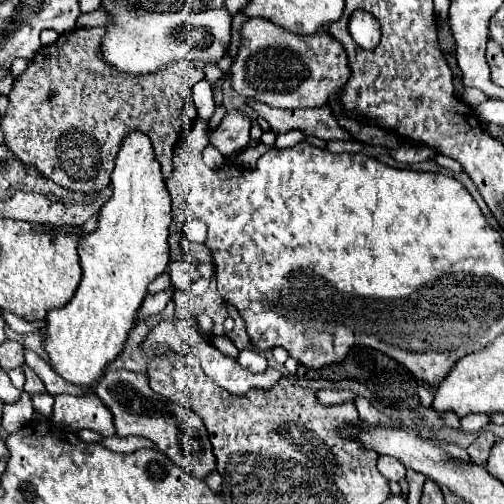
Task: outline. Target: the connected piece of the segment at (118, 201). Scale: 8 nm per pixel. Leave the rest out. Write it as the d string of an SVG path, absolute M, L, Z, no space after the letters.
M128 133L120 153L116 157L116 167L112 171L112 197L104 203L98 215L98 227L84 235L78 243L78 257L82 267L82 279L74 293L74 297L60 309L52 309L46 315L46 329L44 329L44 345L52 359L52 369L72 381L74 385L88 387L94 385L104 367L118 357L124 347L124 341L130 329L136 323L136 313L146 297L146 287L154 281L160 273L166 271L170 257L168 257L168 227L172 221L170 215L170 195L164 185L160 165L154 159L154 151L150 139L144 133Z

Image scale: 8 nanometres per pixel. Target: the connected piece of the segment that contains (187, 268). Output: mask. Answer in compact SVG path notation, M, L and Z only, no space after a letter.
M180 261L170 263L170 279L178 289L188 291L192 281L196 281L198 277L200 277L200 273L192 263L180 263Z

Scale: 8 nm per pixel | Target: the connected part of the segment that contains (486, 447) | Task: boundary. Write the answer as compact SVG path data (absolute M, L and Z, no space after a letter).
M480 431L480 433L478 433L478 439L466 449L470 461L472 461L472 463L478 463L478 465L484 465L484 463L486 463L486 457L490 455L490 449L492 449L494 443L496 443L496 439L494 439L492 433Z

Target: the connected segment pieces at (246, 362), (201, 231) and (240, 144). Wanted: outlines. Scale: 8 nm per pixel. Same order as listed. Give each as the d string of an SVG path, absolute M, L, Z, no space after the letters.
M250 349L240 351L240 355L238 355L236 361L238 361L244 369L248 369L248 371L252 371L252 373L262 373L262 371L266 371L266 367L268 367L266 357L264 357L262 353L256 353L256 351L250 351Z
M196 215L190 217L188 223L184 223L182 231L190 241L196 241L196 243L204 243L204 239L206 239L206 225Z
M228 111L220 127L212 133L210 145L214 145L224 157L232 157L250 143L250 119L242 111Z

